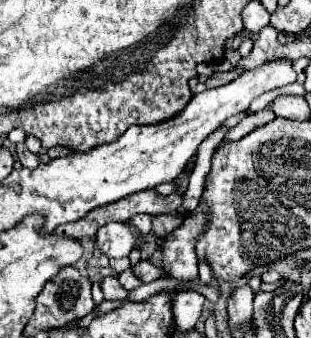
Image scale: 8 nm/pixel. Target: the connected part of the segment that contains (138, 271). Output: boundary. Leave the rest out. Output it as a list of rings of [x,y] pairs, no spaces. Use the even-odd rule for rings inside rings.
[[[143,259],[143,261],[139,261],[137,267],[133,267],[133,273],[135,273],[143,283],[151,283],[151,281],[155,281],[155,279],[161,277],[161,267],[151,265],[149,261]]]

